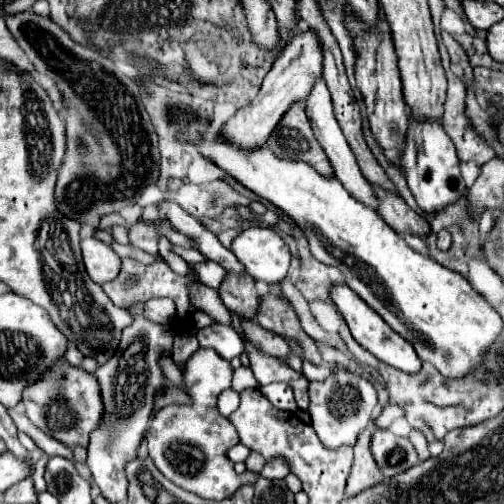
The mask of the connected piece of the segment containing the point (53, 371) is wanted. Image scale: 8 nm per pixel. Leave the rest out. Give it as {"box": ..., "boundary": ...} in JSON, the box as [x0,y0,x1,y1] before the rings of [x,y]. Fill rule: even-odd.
{"box":[23,358,103,448],"boundary":[[[65,358],[57,360],[47,368],[45,376],[41,380],[35,380],[23,390],[23,400],[27,418],[53,436],[55,440],[67,444],[69,448],[89,444],[89,434],[99,428],[99,420],[103,416],[103,402],[99,398],[99,382],[93,374],[85,372],[81,366],[71,366]]]}

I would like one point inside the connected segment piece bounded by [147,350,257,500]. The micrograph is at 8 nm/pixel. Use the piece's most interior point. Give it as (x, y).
(189, 443)

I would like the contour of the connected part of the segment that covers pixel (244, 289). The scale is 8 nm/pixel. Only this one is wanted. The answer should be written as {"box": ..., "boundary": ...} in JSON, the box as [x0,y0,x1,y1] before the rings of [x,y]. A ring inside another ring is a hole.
{"box":[219,272,259,318],"boundary":[[[227,272],[221,286],[219,286],[219,298],[225,304],[227,310],[243,316],[243,318],[255,318],[259,308],[259,294],[255,290],[255,280],[247,274],[235,274]]]}

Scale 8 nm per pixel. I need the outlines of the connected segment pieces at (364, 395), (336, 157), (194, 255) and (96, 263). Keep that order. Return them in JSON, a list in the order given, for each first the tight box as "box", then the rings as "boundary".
[{"box":[309,366,377,448],"boundary":[[[337,366],[331,376],[323,382],[309,384],[309,416],[313,420],[313,428],[325,448],[339,448],[343,444],[353,446],[359,432],[367,428],[371,422],[373,408],[377,406],[377,392],[369,380],[353,374],[351,370]]]},{"box":[305,78,377,208],"boundary":[[[323,78],[315,80],[315,84],[311,86],[311,92],[309,92],[309,96],[307,96],[305,114],[307,114],[307,118],[309,118],[309,124],[311,124],[311,128],[313,128],[315,138],[319,140],[321,148],[325,150],[325,154],[327,154],[327,158],[329,158],[333,170],[335,170],[335,176],[343,182],[343,186],[347,188],[347,192],[351,192],[351,196],[355,196],[355,200],[363,202],[365,206],[375,208],[377,200],[375,200],[375,196],[373,196],[373,192],[371,192],[371,186],[369,186],[367,178],[361,174],[361,170],[359,170],[359,166],[357,166],[357,162],[355,162],[355,156],[351,154],[351,148],[349,148],[349,144],[347,144],[347,140],[345,140],[345,136],[343,136],[343,132],[341,132],[341,128],[339,128],[339,124],[337,124],[337,120],[335,120],[335,116],[333,116],[331,96],[329,96],[329,90],[327,90]]]},{"box":[171,244,205,264],"boundary":[[[171,244],[171,250],[173,250],[175,254],[179,254],[187,264],[203,262],[203,260],[205,260],[205,258],[199,254],[199,250],[195,250],[195,248],[183,248],[183,246],[175,246],[175,244]]]},{"box":[81,238,121,284],"boundary":[[[87,238],[87,240],[81,240],[81,250],[83,250],[83,262],[87,268],[87,274],[91,276],[93,282],[105,284],[117,278],[121,270],[121,258],[111,250],[109,244],[97,238]]]}]

